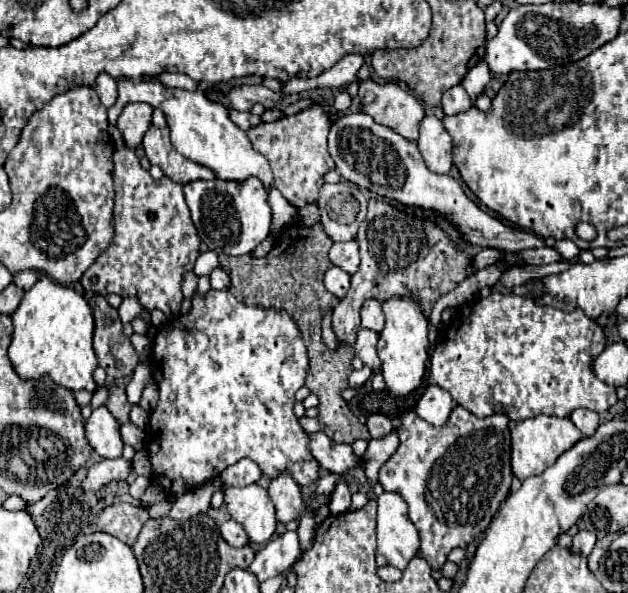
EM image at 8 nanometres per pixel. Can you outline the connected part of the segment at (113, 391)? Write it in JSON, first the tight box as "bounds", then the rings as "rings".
{"bounds":[106,386,130,422],"rings":[[[110,386],[108,388],[108,400],[106,400],[106,408],[110,410],[110,414],[118,420],[118,422],[128,422],[128,412],[130,412],[130,404],[126,400],[126,392],[120,386]]]}

